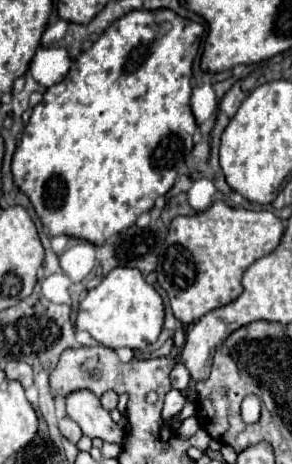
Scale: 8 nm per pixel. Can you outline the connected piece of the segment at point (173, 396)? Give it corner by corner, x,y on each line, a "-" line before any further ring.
171,390
165,396
165,414
163,414
163,418
171,416
171,414
177,414
179,410
183,410
183,406
185,406
185,396
179,390

